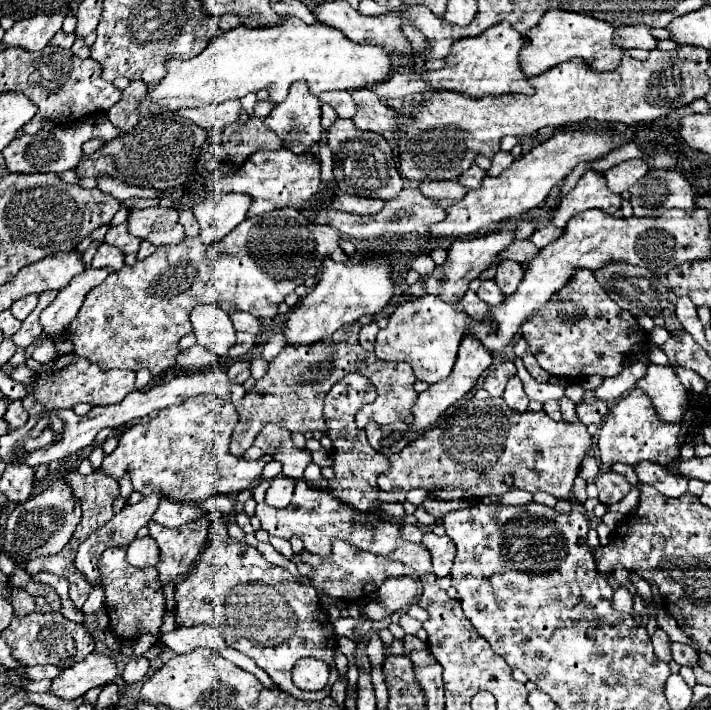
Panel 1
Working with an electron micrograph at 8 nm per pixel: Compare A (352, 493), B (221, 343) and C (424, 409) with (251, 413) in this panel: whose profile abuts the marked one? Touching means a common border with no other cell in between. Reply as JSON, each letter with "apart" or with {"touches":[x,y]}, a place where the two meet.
{"A":{"touches":[360,409]},"B":"apart","C":{"touches":[412,409]}}

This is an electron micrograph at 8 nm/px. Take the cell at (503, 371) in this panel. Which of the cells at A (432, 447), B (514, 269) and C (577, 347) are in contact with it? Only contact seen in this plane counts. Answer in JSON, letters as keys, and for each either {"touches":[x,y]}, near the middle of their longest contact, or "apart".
{"A":{"touches":[489,393]},"B":"apart","C":"apart"}

